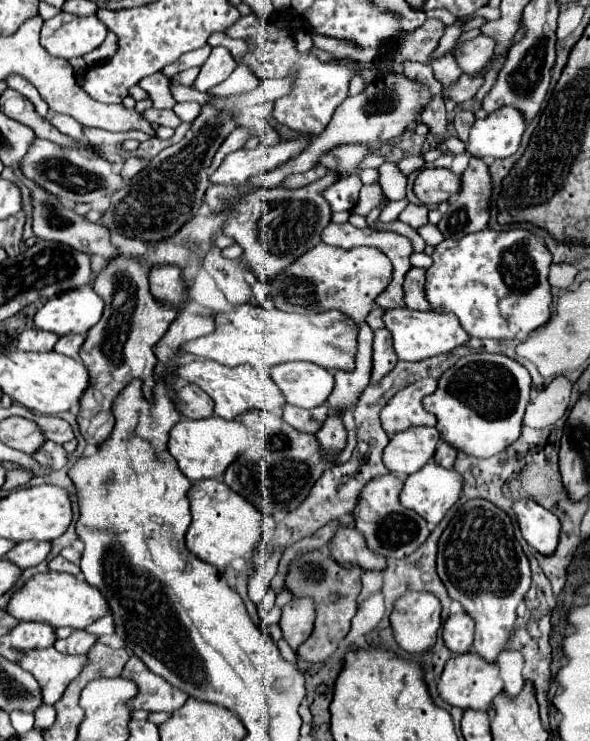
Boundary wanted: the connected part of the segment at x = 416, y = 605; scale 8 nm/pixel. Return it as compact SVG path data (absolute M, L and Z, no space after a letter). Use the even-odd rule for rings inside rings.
M411 591L395 601L393 635L407 653L423 653L435 645L441 627L441 603L433 593Z

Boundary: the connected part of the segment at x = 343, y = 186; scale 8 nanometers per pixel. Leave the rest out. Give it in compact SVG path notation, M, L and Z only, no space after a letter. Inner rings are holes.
M351 173L337 183L333 183L329 189L325 189L321 195L329 203L331 211L351 211L353 205L357 203L359 189L361 189L361 179L357 173Z

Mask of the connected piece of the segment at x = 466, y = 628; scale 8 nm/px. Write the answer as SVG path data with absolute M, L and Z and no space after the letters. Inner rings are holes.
M467 613L451 615L443 625L445 647L453 653L469 653L473 641L473 621Z

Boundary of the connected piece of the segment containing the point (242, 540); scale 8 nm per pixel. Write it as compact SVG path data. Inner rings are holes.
M203 479L199 483L193 483L191 489L187 491L187 497L191 501L193 515L193 521L185 535L187 549L201 561L215 565L217 569L225 569L232 561L236 561L237 563L232 563L237 565L236 571L232 572L233 575L246 575L251 567L249 553L259 541L261 533L259 511L243 497L239 497L233 489L229 489L223 481L217 479Z

